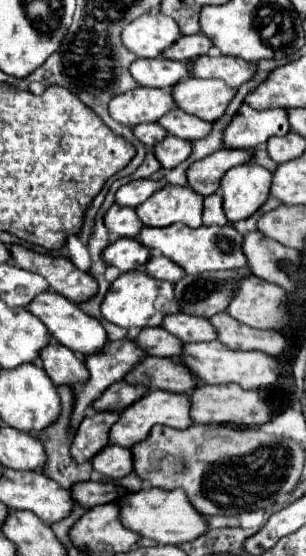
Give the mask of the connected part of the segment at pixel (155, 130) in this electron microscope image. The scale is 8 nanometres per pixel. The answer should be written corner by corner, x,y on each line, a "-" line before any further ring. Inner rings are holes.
149,123
149,125
137,125
133,127
133,133
139,141
143,141
147,147
153,147
161,143
167,137
167,131
159,123

